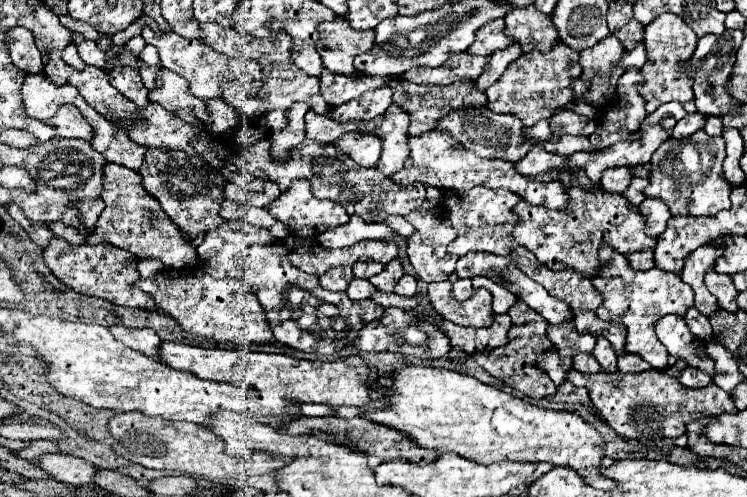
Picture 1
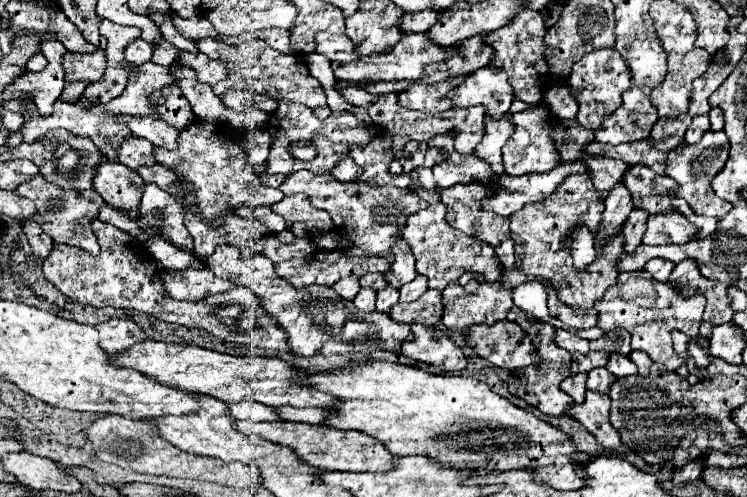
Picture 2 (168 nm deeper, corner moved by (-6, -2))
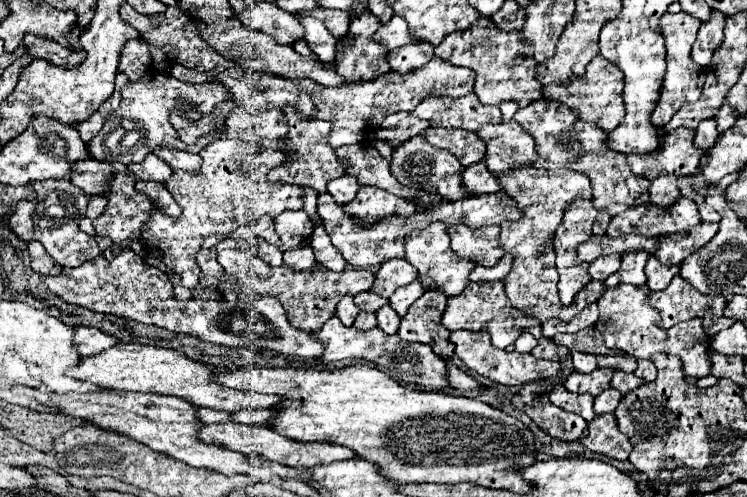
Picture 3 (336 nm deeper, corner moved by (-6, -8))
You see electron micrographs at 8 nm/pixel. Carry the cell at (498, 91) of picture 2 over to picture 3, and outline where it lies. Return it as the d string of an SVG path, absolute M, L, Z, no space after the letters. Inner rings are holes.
M428 96L422 100L411 114L422 120L428 120L432 128L442 126L442 128L464 128L470 132L480 130L482 124L500 124L502 114L498 106L484 106L472 96L462 98L438 98L438 96Z

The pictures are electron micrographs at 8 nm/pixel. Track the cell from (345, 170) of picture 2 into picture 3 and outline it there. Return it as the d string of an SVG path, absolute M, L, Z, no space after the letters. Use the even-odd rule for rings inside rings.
M342 176L342 178L336 178L332 180L332 184L328 184L328 192L332 194L332 198L338 202L338 204L348 204L354 200L358 188L356 188L356 180L352 180L350 176Z

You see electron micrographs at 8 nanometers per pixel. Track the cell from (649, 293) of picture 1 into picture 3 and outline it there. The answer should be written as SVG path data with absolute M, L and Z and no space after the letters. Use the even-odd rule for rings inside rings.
M618 284L608 288L604 296L598 300L600 318L596 328L602 332L608 348L620 348L634 358L650 358L656 352L676 354L684 362L686 376L708 376L708 360L704 360L704 352L710 348L710 338L702 330L702 320L688 320L680 322L670 330L656 328L656 310L648 304L648 286L632 288L628 284Z

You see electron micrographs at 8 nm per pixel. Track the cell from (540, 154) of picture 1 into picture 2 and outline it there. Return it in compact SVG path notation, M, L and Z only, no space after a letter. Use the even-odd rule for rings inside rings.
M532 106L520 114L512 114L512 124L516 124L516 130L502 148L506 174L520 176L520 174L532 174L532 172L546 172L556 168L556 164L560 164L558 150L554 150L556 146L554 146L554 140L550 138L550 132L554 128L554 118L546 106Z

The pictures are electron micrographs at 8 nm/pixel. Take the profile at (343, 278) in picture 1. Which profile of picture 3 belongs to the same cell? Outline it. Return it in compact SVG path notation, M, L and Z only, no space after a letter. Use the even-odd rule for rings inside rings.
M344 296L344 300L340 300L340 304L338 304L338 312L336 312L336 316L342 320L342 324L344 326L352 326L354 324L354 320L356 320L356 316L358 316L358 308L356 308L356 304L354 304L354 300L352 300L352 296Z

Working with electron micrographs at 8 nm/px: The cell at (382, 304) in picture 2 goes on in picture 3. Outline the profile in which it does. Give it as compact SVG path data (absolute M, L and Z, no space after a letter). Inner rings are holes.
M386 304L376 312L378 318L378 326L386 332L386 334L396 334L398 332L398 324L400 324L400 316L396 316L396 312Z

